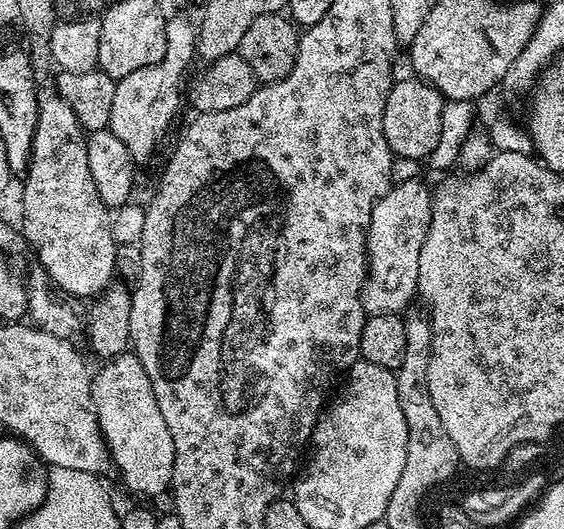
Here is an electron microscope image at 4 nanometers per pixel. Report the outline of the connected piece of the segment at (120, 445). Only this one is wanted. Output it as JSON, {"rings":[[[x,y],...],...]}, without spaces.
{"rings":[[[132,351],[117,357],[109,357],[101,365],[104,366],[92,373],[92,398],[94,411],[98,415],[100,433],[104,437],[111,464],[113,466],[116,464],[116,469],[130,492],[141,493],[144,497],[156,497],[159,493],[167,494],[174,475],[174,439],[170,439],[170,427],[166,427],[166,419],[162,419],[158,399],[154,399],[150,375],[146,375],[142,363]]]}

